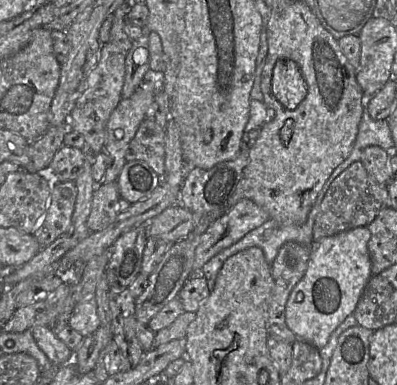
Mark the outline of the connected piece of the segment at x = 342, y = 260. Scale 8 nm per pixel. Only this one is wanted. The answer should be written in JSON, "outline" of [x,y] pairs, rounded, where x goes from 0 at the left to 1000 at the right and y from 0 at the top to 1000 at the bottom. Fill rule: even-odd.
{"outline":[[[909,587],[819,616],[783,634],[783,660],[773,701],[763,722],[733,756],[718,805],[720,842],[751,881],[806,909],[826,891],[844,855],[879,818],[892,816],[899,787],[932,722],[940,717],[927,649],[932,618],[935,605],[927,587]],[[756,764],[763,764],[763,777],[751,782],[748,771]]]}

